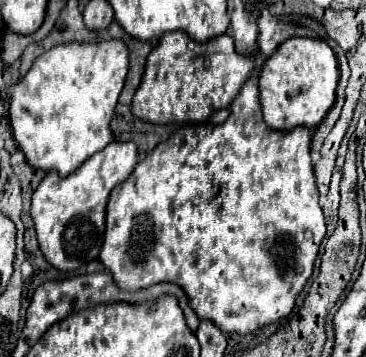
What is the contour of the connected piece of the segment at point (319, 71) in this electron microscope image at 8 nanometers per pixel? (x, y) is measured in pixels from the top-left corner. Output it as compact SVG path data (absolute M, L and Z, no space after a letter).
M290 38L264 62L260 70L260 102L264 122L280 132L298 126L316 128L336 100L338 60L334 50L318 38Z

